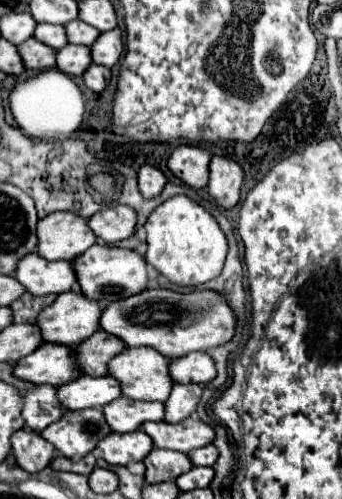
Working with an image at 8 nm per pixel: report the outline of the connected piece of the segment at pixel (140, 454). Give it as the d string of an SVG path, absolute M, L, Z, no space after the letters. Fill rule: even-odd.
M137 429L123 435L109 433L97 443L97 449L101 449L101 457L109 465L127 465L129 461L143 461L153 445L151 439L147 439L147 435Z

